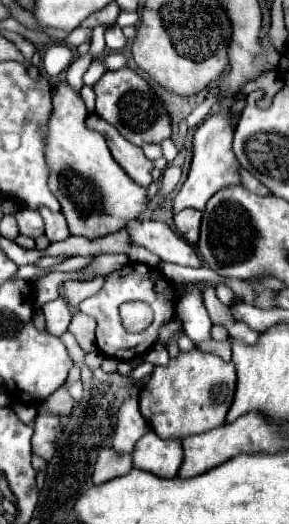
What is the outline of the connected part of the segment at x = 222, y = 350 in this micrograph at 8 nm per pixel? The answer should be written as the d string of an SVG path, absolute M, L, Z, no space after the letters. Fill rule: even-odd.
M208 339L208 343L198 343L196 347L202 349L202 351L216 353L224 361L230 361L232 359L232 349L230 349L230 343L228 341L212 341L212 339Z

